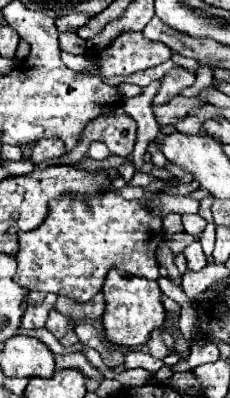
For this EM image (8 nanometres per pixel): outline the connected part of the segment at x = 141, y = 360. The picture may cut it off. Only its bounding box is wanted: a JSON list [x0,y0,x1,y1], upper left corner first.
[124,351,164,373]

